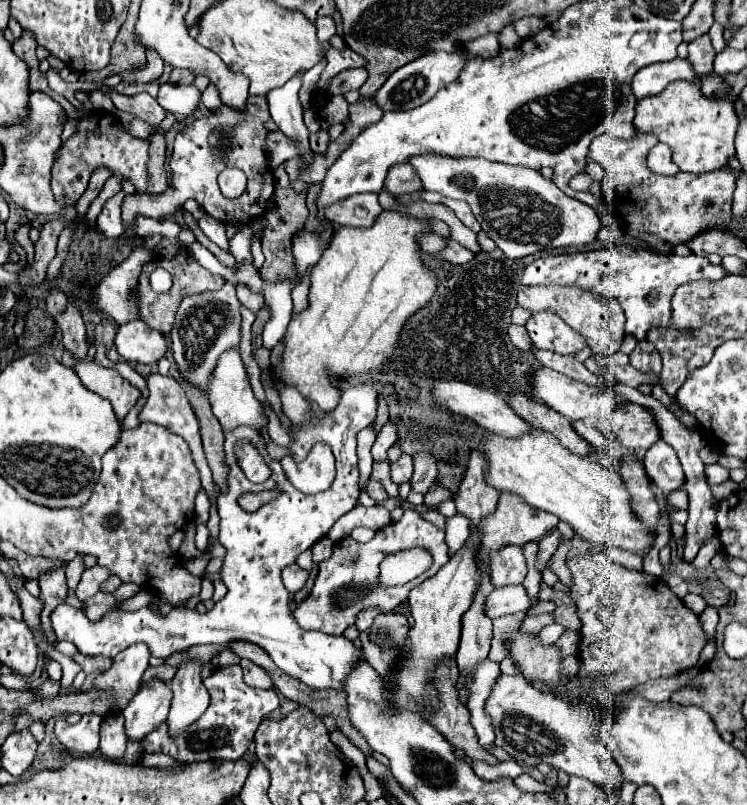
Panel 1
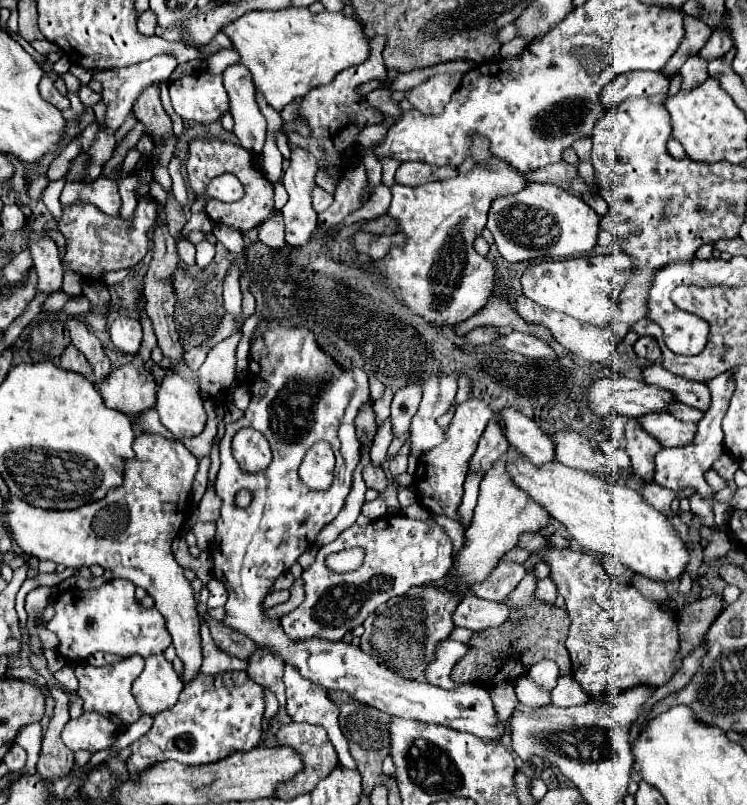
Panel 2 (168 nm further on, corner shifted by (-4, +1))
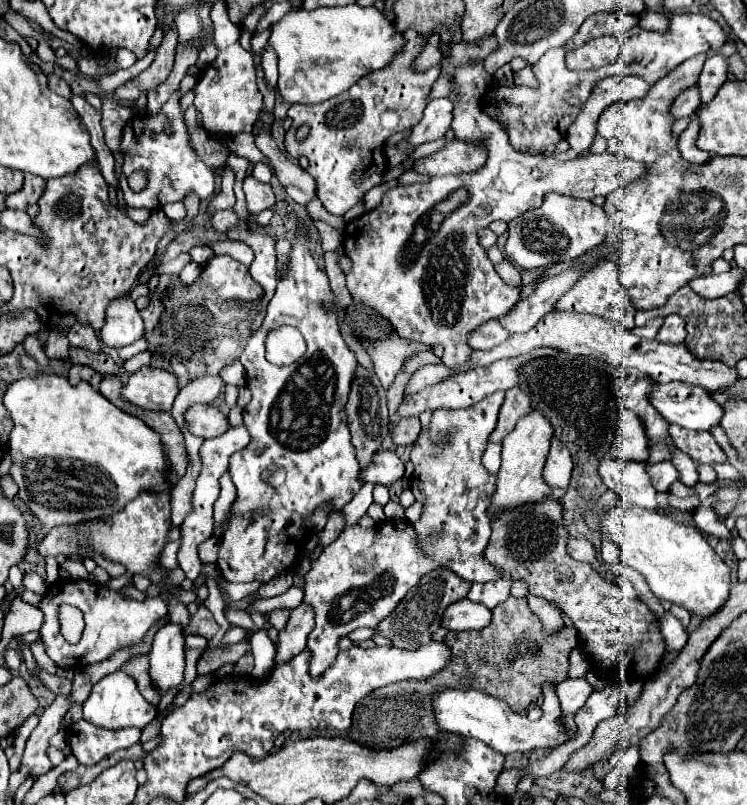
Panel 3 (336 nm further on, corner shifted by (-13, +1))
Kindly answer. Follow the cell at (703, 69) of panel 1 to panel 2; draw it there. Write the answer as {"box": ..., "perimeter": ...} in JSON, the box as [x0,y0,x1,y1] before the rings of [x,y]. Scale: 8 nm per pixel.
{"box":[680,54,708,88],"perimeter":[[[700,54],[690,56],[684,66],[680,68],[680,76],[682,76],[682,88],[694,88],[698,84],[702,84],[708,78],[708,60],[702,60]]]}

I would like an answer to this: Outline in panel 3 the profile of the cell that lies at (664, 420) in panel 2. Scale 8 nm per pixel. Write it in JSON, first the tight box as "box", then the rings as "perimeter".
{"box":[675,432,727,464],"perimeter":[[[689,432],[687,438],[677,438],[675,444],[679,450],[689,454],[695,462],[705,462],[705,464],[727,462],[727,454],[709,432]]]}

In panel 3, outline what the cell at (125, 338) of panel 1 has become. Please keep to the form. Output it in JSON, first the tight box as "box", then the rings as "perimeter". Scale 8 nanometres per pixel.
{"box":[99,294,143,348],"perimeter":[[[129,294],[111,300],[105,312],[105,324],[99,330],[99,338],[109,348],[127,346],[143,336],[143,320]]]}

